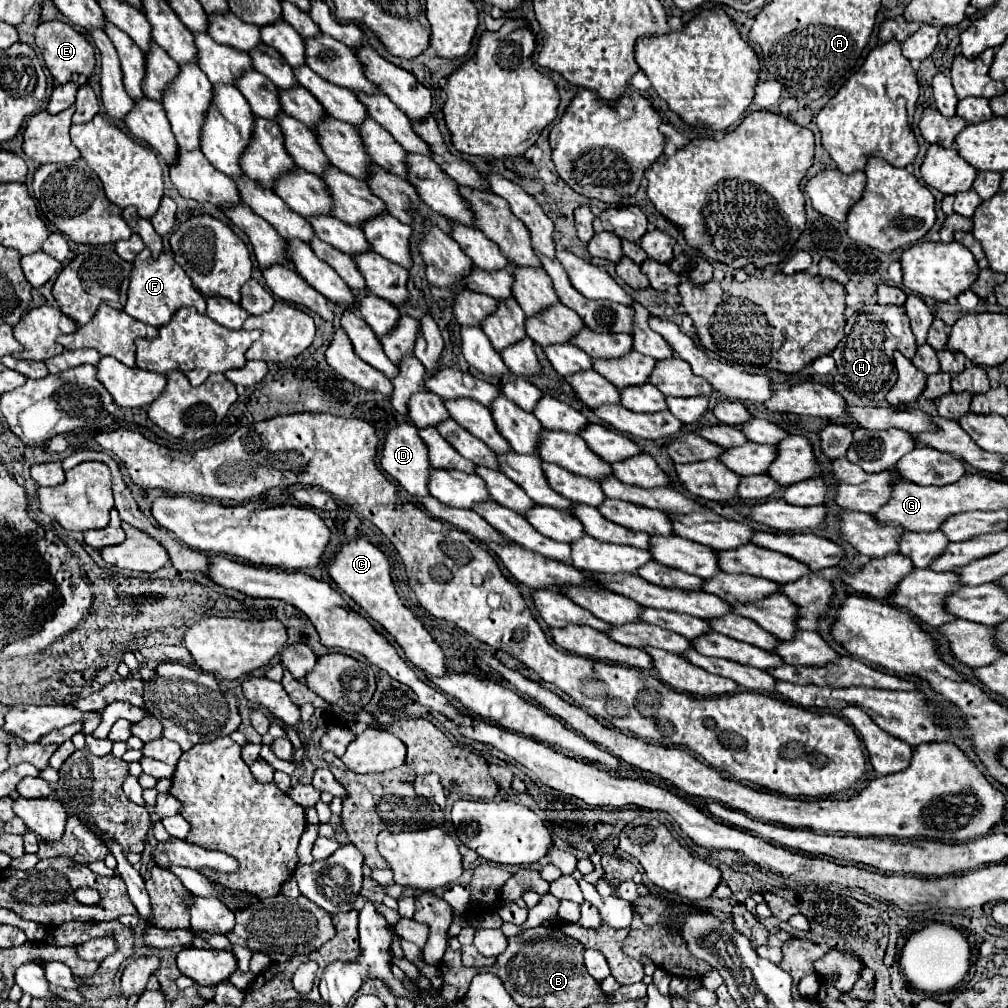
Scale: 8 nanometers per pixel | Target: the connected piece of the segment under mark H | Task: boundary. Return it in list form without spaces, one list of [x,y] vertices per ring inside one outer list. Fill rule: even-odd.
[[[910,295],[904,307],[868,305],[866,311],[860,311],[848,317],[844,327],[844,339],[840,341],[838,349],[832,353],[836,361],[838,381],[842,385],[838,393],[844,397],[844,401],[848,405],[874,405],[874,407],[886,405],[886,393],[896,383],[894,351],[900,351],[906,359],[912,359],[916,353],[916,347],[926,343],[926,335],[932,321],[934,321],[934,315],[926,307],[926,303],[916,295]],[[912,333],[916,335],[916,341]]]

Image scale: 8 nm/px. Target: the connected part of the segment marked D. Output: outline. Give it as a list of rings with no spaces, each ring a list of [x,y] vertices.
[[[408,421],[386,433],[380,453],[380,467],[410,495],[428,495],[428,453],[418,437],[418,429]]]

